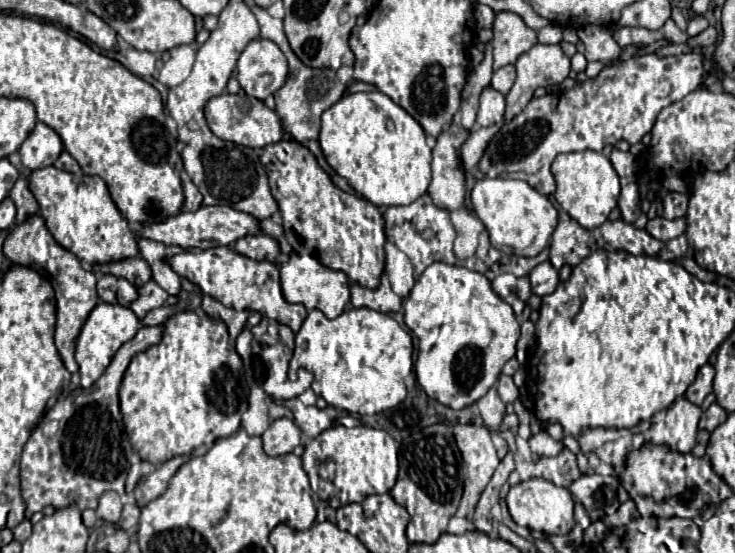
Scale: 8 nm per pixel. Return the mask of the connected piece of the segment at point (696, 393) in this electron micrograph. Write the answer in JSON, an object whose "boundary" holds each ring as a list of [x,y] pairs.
{"boundary":[[[704,364],[698,370],[696,380],[690,384],[690,388],[686,390],[686,398],[694,404],[702,404],[702,400],[712,392],[712,380],[714,380],[714,368],[712,364]]]}

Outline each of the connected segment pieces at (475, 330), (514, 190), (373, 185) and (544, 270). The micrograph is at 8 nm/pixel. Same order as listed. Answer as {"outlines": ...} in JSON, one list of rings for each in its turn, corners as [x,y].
{"outlines":[[[[444,262],[430,264],[418,278],[404,300],[404,322],[418,336],[418,358],[414,364],[416,378],[424,392],[440,400],[440,404],[462,410],[480,400],[500,376],[502,366],[516,354],[520,324],[512,308],[492,290],[486,276],[464,266],[448,266]]],[[[482,178],[472,188],[472,204],[476,216],[482,220],[490,234],[490,242],[504,254],[514,256],[534,256],[540,254],[558,224],[558,212],[548,196],[536,192],[524,180],[502,180],[502,178]]],[[[354,92],[342,96],[334,106],[322,114],[320,146],[328,164],[344,178],[350,180],[354,190],[374,206],[400,206],[420,198],[430,184],[432,150],[426,144],[424,128],[398,104],[382,92]]],[[[542,262],[538,264],[532,272],[530,272],[530,282],[532,282],[532,292],[538,296],[546,296],[552,294],[556,290],[556,286],[560,284],[558,278],[558,270],[550,264],[550,262]]]]}

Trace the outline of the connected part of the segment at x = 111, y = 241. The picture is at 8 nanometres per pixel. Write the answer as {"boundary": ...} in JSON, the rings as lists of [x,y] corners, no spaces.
{"boundary":[[[48,166],[30,174],[30,190],[40,204],[40,214],[54,240],[76,254],[82,262],[96,266],[138,256],[138,238],[112,202],[102,178],[70,174]]]}

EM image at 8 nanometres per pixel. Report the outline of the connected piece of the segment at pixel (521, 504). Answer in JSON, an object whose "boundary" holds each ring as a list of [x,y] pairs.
{"boundary":[[[532,478],[526,482],[520,482],[518,486],[512,486],[508,496],[508,510],[510,516],[518,526],[526,526],[530,530],[538,530],[544,534],[568,534],[574,528],[574,500],[568,488],[554,486],[552,482],[544,478]]]}

